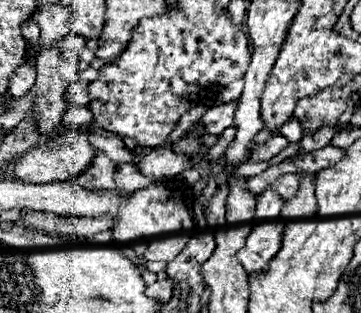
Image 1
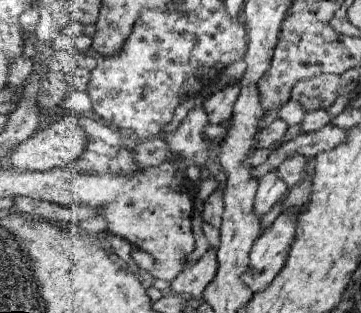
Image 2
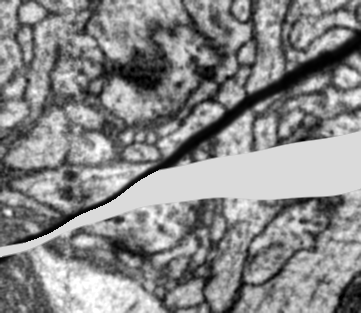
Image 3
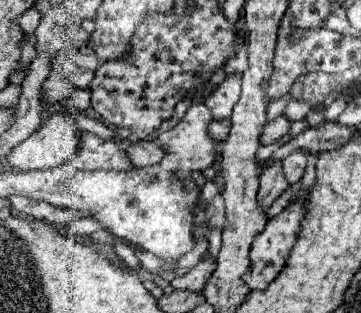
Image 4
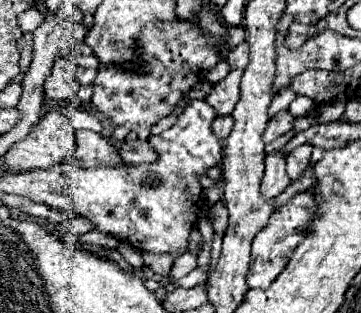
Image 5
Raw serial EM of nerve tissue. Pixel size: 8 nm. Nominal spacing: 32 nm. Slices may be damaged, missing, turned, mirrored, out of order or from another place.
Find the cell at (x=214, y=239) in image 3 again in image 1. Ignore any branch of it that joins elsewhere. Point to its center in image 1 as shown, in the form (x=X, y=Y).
(x=216, y=214)

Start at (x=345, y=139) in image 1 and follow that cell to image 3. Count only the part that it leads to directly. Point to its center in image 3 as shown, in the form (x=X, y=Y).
(x=342, y=78)

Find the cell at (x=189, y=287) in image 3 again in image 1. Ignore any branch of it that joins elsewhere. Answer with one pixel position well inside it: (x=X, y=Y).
(x=163, y=290)

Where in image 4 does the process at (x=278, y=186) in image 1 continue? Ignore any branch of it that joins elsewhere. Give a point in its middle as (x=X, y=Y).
(x=295, y=164)

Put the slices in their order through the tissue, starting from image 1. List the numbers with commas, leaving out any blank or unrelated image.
1, 2, 4, 5, 3

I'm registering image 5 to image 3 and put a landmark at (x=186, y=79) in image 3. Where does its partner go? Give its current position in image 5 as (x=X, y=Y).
(x=178, y=78)

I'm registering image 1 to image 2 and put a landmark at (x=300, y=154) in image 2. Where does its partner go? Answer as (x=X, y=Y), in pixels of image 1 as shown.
(x=302, y=167)

